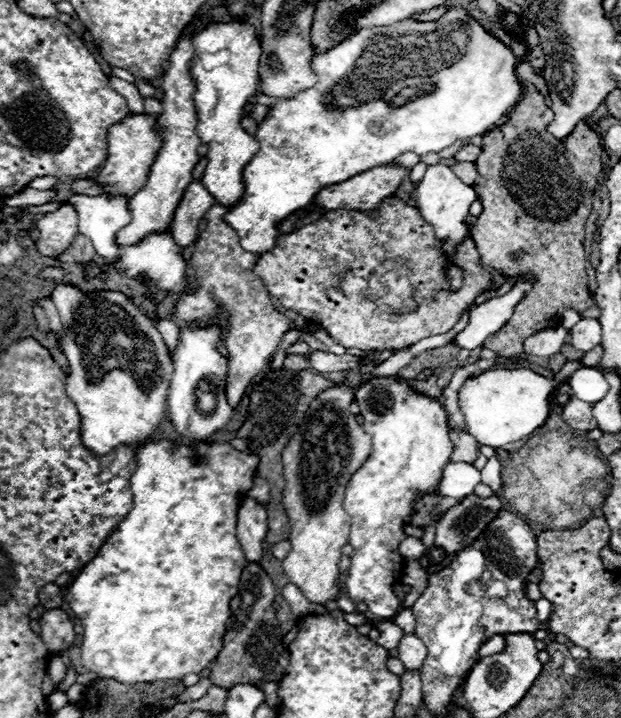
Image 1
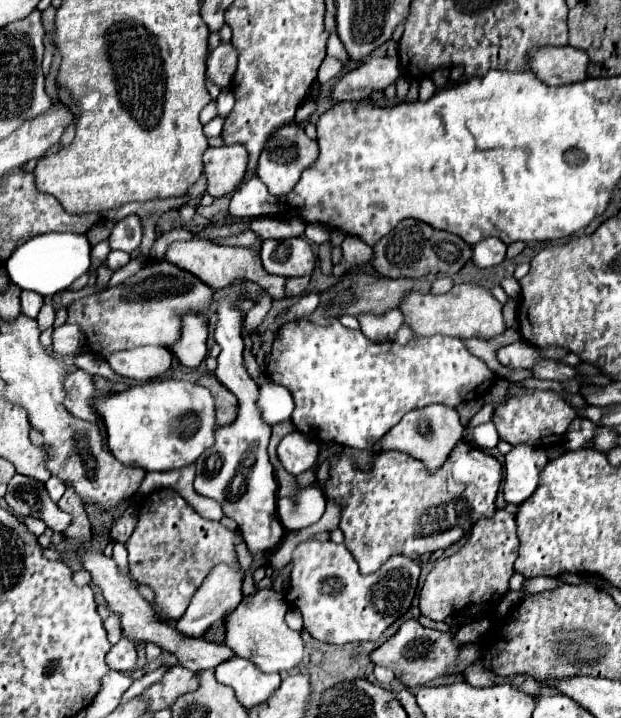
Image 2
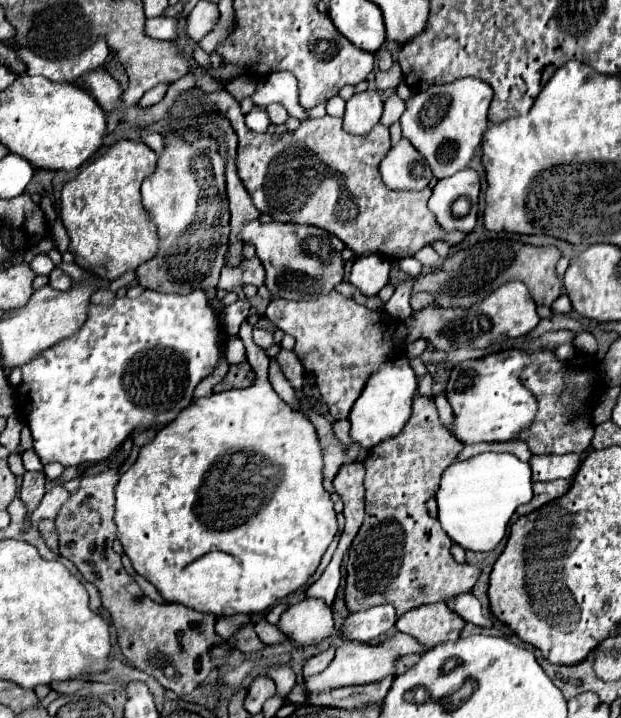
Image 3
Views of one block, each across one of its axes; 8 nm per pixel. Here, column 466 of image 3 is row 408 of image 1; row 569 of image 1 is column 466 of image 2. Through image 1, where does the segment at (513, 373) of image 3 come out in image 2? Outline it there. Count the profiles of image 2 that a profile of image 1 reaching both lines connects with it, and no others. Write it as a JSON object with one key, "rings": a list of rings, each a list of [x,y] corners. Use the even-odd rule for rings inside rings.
{"rings":[[[310,320],[286,322],[276,332],[266,372],[272,382],[284,386],[292,394],[296,404],[292,422],[298,432],[314,442],[338,442],[350,448],[372,448],[394,424],[398,424],[398,420],[402,420],[406,412],[414,408],[430,404],[456,408],[462,402],[478,400],[496,380],[486,362],[470,354],[460,338],[434,334],[410,340],[406,346],[394,346],[390,340],[374,342],[360,330],[344,328],[338,320],[328,326],[318,326]]]}

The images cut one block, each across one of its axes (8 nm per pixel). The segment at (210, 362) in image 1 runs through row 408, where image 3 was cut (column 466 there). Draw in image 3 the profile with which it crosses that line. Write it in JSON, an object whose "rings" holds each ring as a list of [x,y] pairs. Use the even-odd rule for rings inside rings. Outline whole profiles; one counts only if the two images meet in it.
{"rings":[[[464,168],[450,178],[438,180],[428,206],[434,212],[442,230],[472,232],[472,228],[476,226],[476,214],[478,214],[478,192],[480,192],[480,176],[472,168]],[[460,196],[466,196],[470,200],[470,212],[464,218],[454,218],[450,212],[450,206]]]}

